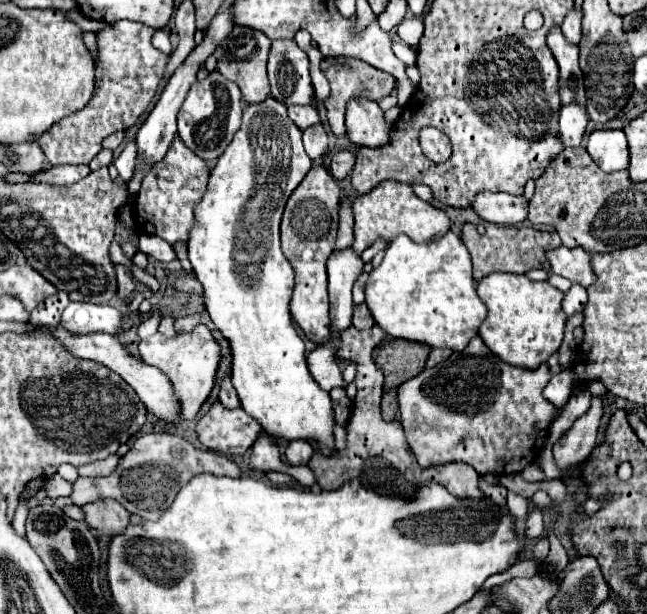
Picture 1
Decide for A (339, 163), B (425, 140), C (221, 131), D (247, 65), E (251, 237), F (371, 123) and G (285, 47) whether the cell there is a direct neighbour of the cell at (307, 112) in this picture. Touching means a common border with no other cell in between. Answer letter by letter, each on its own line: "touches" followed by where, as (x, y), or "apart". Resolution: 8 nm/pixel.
A: apart
B: apart
C: apart
D: apart
E: touches (292, 120)
F: apart
G: touches (299, 104)

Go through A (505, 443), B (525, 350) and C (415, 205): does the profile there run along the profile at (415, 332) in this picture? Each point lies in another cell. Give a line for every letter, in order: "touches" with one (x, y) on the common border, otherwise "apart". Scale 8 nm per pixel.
A: touches (466, 345)
B: touches (484, 304)
C: touches (416, 241)

